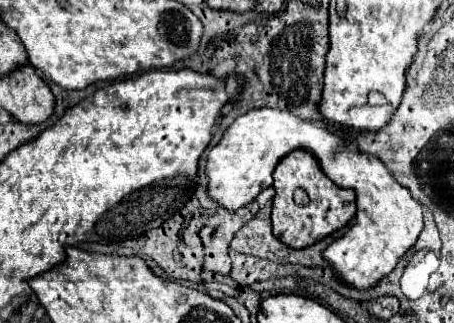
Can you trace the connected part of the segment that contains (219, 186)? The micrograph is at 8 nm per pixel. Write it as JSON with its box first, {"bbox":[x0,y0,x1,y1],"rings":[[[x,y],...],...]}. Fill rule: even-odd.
{"bbox":[207,109,423,289],"rings":[[[251,109],[239,115],[223,133],[221,141],[209,151],[207,157],[207,195],[225,207],[235,211],[251,203],[265,187],[273,185],[273,171],[283,155],[293,149],[311,151],[327,177],[337,181],[339,187],[351,187],[357,191],[357,215],[353,225],[341,239],[335,239],[323,257],[329,263],[333,275],[355,289],[371,289],[383,277],[387,277],[399,263],[399,259],[415,245],[423,229],[421,203],[417,203],[409,189],[399,185],[383,163],[373,155],[361,151],[351,151],[345,143],[323,127],[309,121],[301,121],[291,113],[281,113],[279,109]]]}

